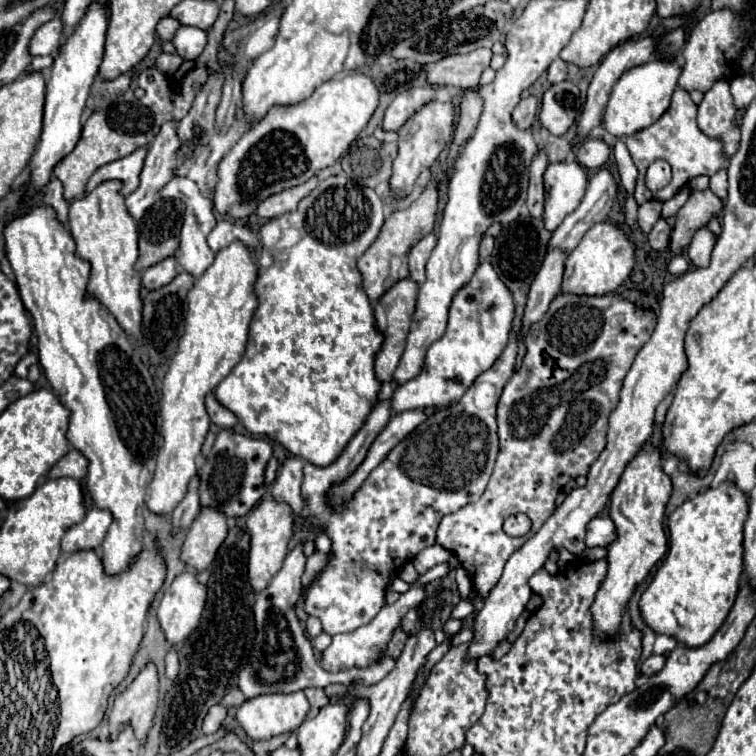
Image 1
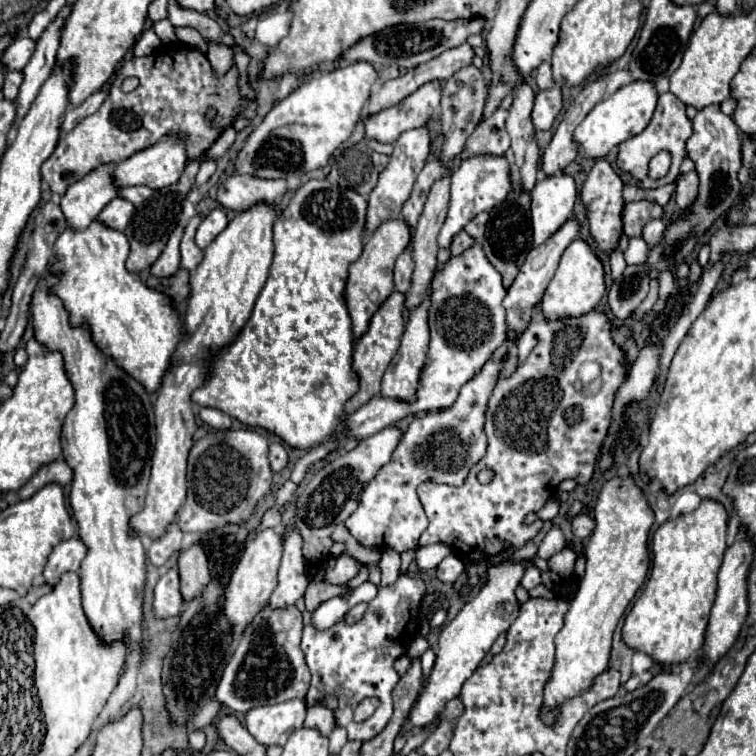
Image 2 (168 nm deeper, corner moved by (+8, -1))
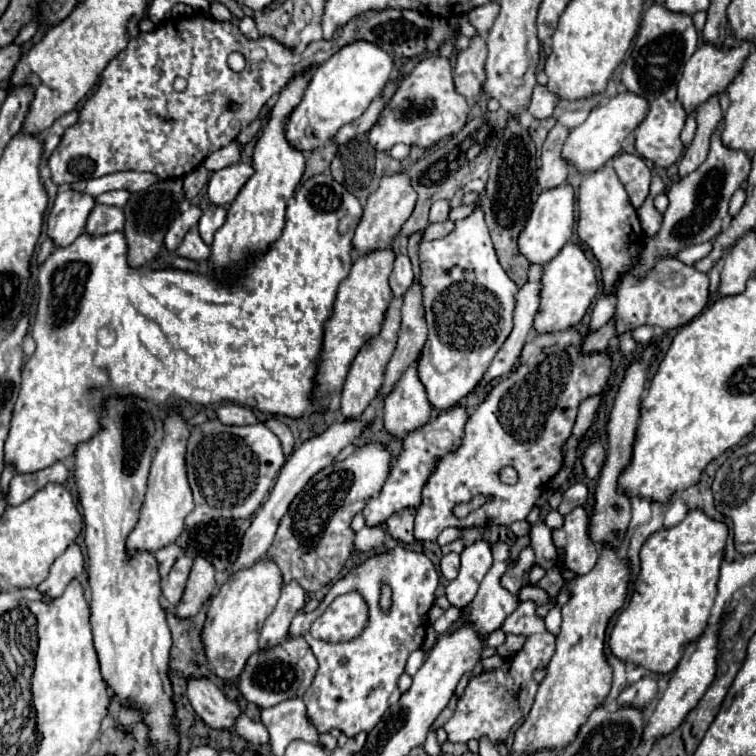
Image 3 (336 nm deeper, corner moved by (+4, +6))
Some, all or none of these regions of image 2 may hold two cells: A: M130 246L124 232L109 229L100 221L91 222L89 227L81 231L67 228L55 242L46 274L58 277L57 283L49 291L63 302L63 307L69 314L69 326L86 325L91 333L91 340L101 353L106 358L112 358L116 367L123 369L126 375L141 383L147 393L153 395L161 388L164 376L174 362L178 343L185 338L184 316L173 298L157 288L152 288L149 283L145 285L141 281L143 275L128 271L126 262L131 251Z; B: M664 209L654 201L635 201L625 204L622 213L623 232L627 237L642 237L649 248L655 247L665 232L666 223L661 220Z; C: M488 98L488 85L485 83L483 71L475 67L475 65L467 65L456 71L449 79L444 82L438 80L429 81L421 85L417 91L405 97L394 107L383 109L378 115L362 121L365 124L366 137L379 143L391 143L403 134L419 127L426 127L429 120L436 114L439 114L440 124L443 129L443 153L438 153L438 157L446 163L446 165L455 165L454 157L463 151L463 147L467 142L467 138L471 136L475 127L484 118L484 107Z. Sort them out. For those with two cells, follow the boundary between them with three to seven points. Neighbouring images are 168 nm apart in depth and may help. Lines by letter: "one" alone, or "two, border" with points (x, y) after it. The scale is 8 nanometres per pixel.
A: one
B: two, border (660, 218), (649, 220), (642, 227), (641, 236)
C: two, border (443, 83), (439, 99), (439, 113)

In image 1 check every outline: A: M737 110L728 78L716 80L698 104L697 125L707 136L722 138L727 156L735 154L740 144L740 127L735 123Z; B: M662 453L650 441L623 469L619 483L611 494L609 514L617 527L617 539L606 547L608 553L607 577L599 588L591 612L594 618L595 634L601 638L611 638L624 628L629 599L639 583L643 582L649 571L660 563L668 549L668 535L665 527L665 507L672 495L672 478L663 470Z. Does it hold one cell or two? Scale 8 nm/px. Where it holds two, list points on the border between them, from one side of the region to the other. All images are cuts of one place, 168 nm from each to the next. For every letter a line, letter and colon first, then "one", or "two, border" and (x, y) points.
A: one
B: one

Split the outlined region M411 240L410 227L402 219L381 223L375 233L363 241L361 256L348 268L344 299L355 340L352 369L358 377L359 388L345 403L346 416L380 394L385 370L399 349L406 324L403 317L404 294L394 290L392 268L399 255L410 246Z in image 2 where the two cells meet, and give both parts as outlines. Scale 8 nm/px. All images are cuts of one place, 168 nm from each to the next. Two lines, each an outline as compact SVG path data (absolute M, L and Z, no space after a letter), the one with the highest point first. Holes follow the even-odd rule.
M392 219L381 223L375 233L363 241L361 256L349 266L344 299L351 318L355 341L366 333L370 321L379 306L394 292L392 268L394 268L399 255L405 251L405 248L410 246L411 240L410 227L402 219Z
M394 290L373 315L366 333L354 342L352 369L358 377L359 388L355 395L351 396L351 399L348 399L345 403L344 411L346 416L351 415L364 403L368 403L372 397L380 394L383 375L387 366L393 360L393 356L397 354L405 331L406 322L403 317L403 310L404 294Z

